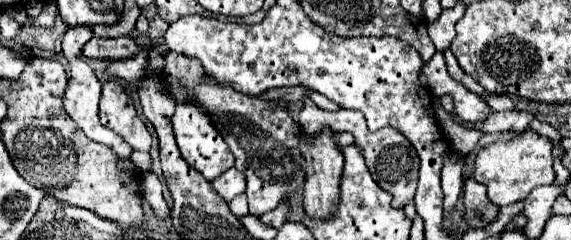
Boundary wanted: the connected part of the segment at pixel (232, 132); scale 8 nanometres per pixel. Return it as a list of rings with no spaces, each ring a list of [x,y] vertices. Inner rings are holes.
[[[164,53],[166,59],[166,81],[170,87],[170,95],[174,101],[194,101],[204,105],[204,109],[214,119],[218,131],[222,133],[224,141],[228,143],[230,151],[236,157],[236,169],[246,175],[248,187],[248,205],[250,215],[264,215],[276,205],[290,197],[296,189],[300,189],[306,181],[304,173],[304,157],[298,149],[302,139],[302,129],[282,107],[272,107],[270,101],[262,101],[258,97],[248,97],[244,93],[236,93],[236,89],[228,89],[216,83],[206,83],[204,69],[200,61],[192,57],[184,57],[180,53]]]

